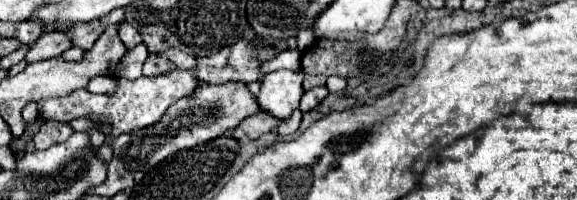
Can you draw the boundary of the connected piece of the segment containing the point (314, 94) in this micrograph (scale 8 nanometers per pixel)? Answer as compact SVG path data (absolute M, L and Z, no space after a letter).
M326 86L312 88L312 90L304 92L304 96L302 96L302 100L300 100L300 110L302 110L302 112L310 112L310 110L316 108L326 96L328 96L328 88L326 88Z

